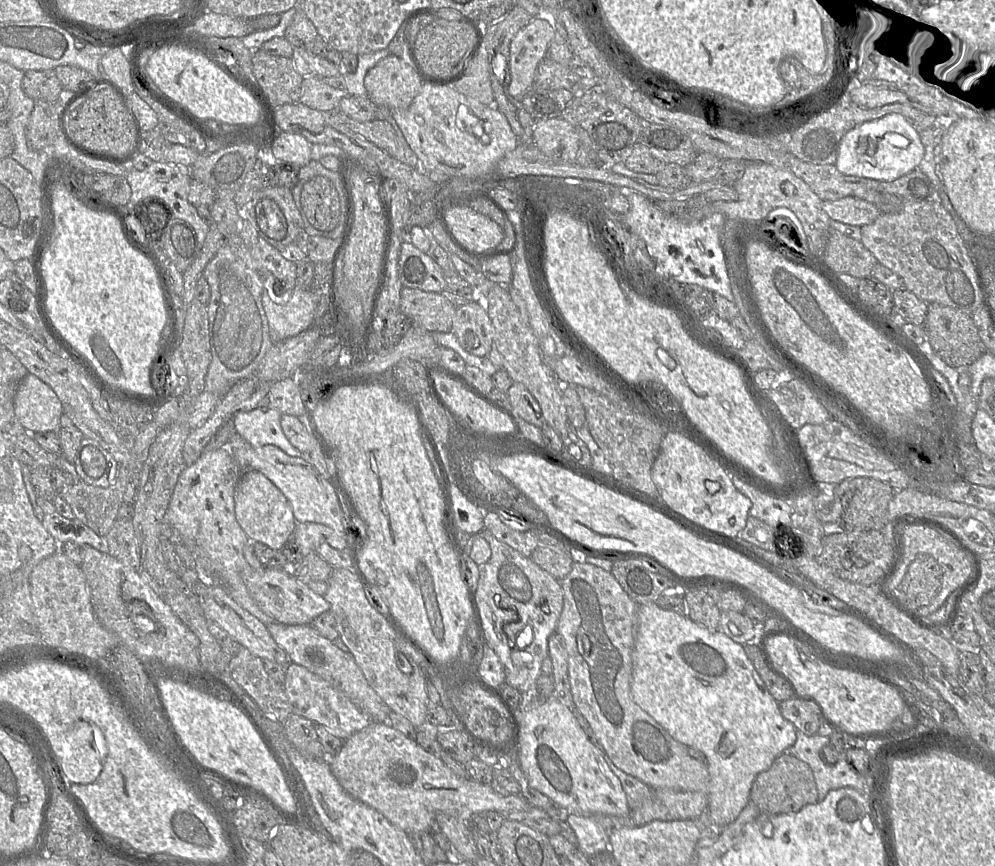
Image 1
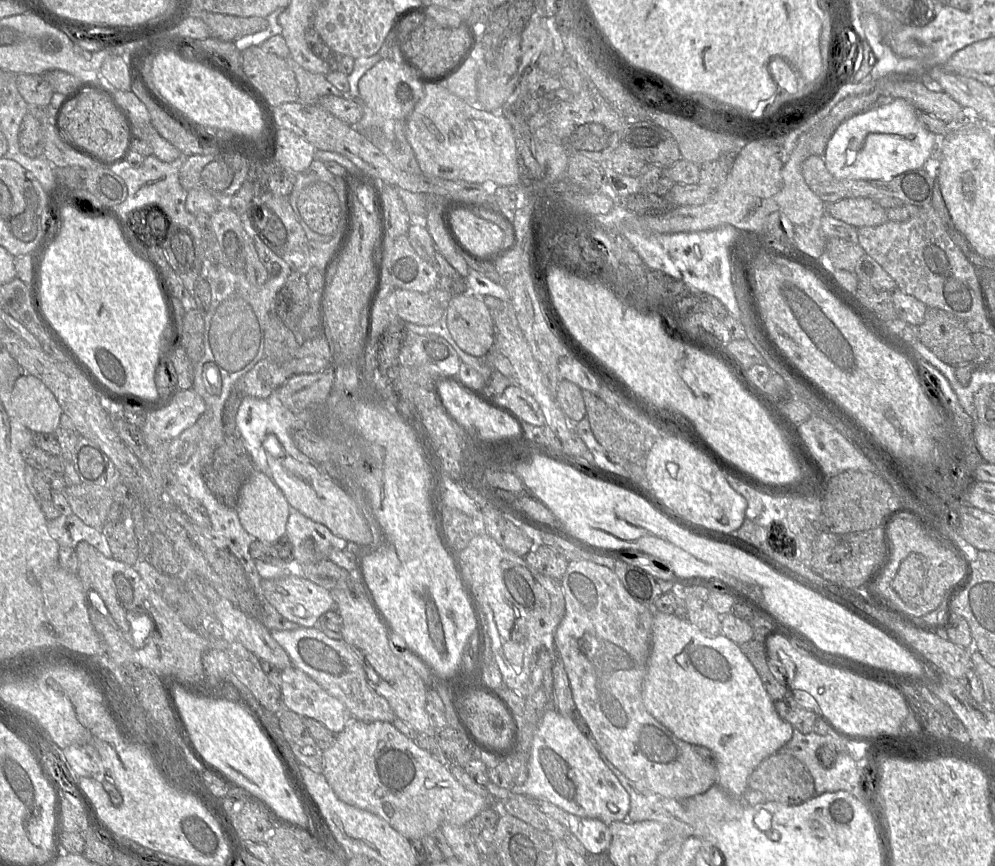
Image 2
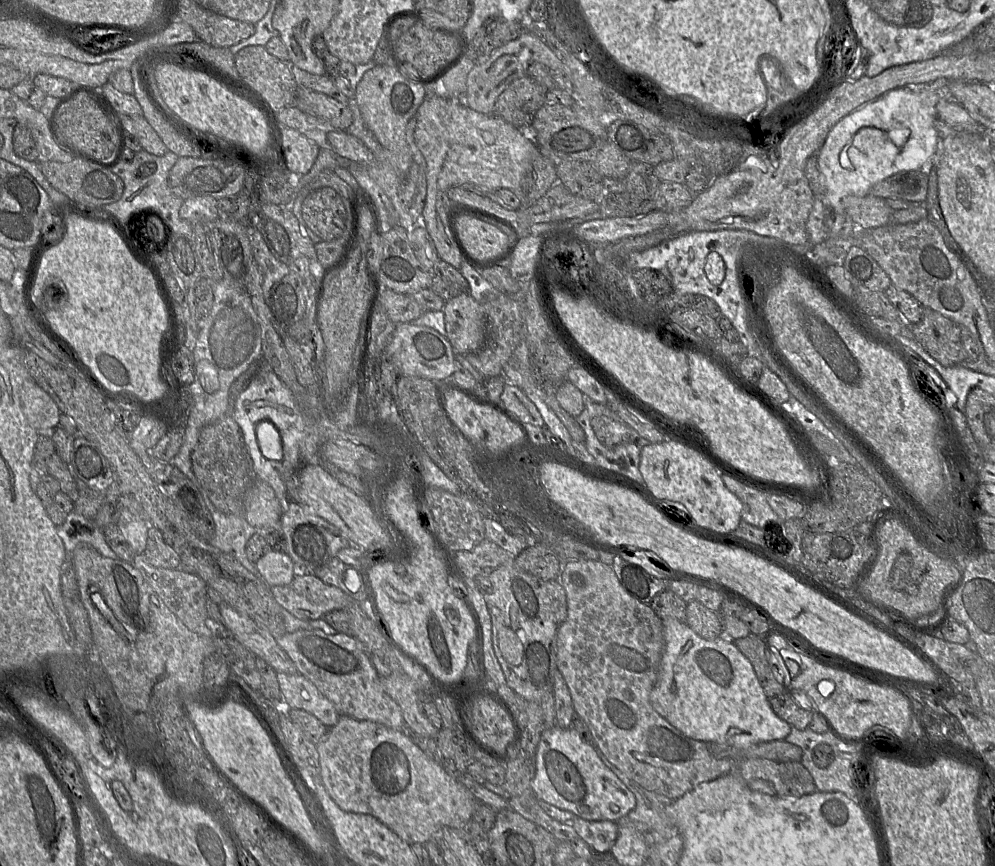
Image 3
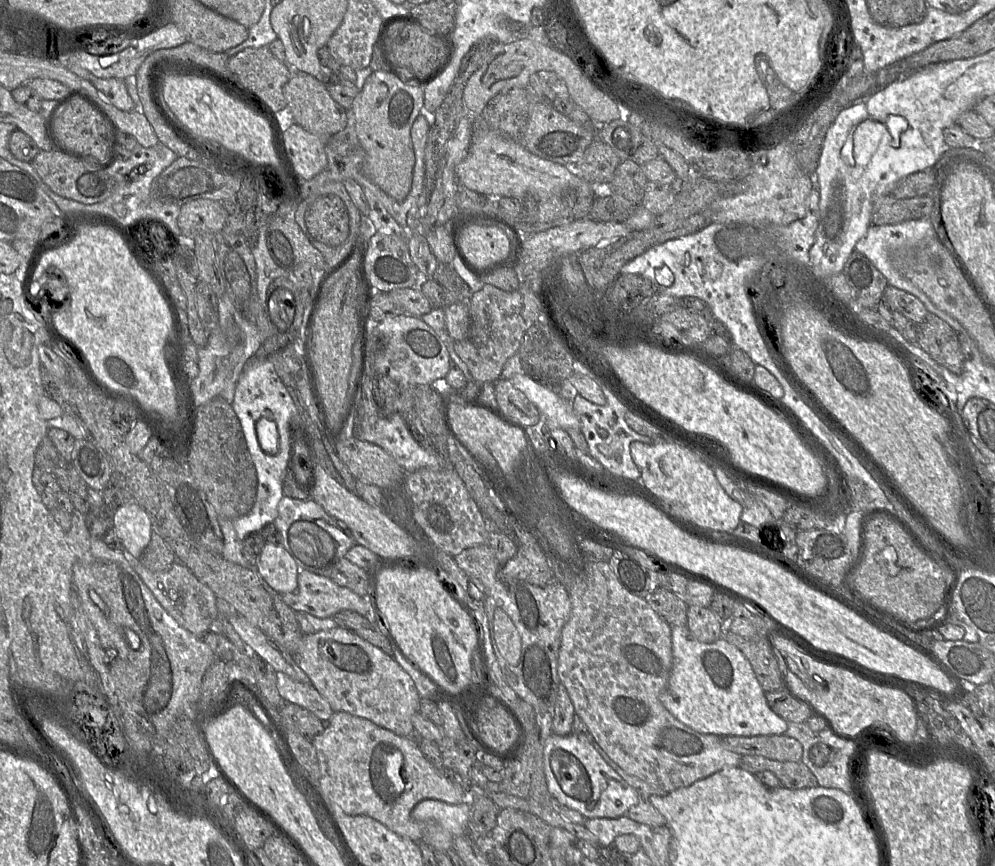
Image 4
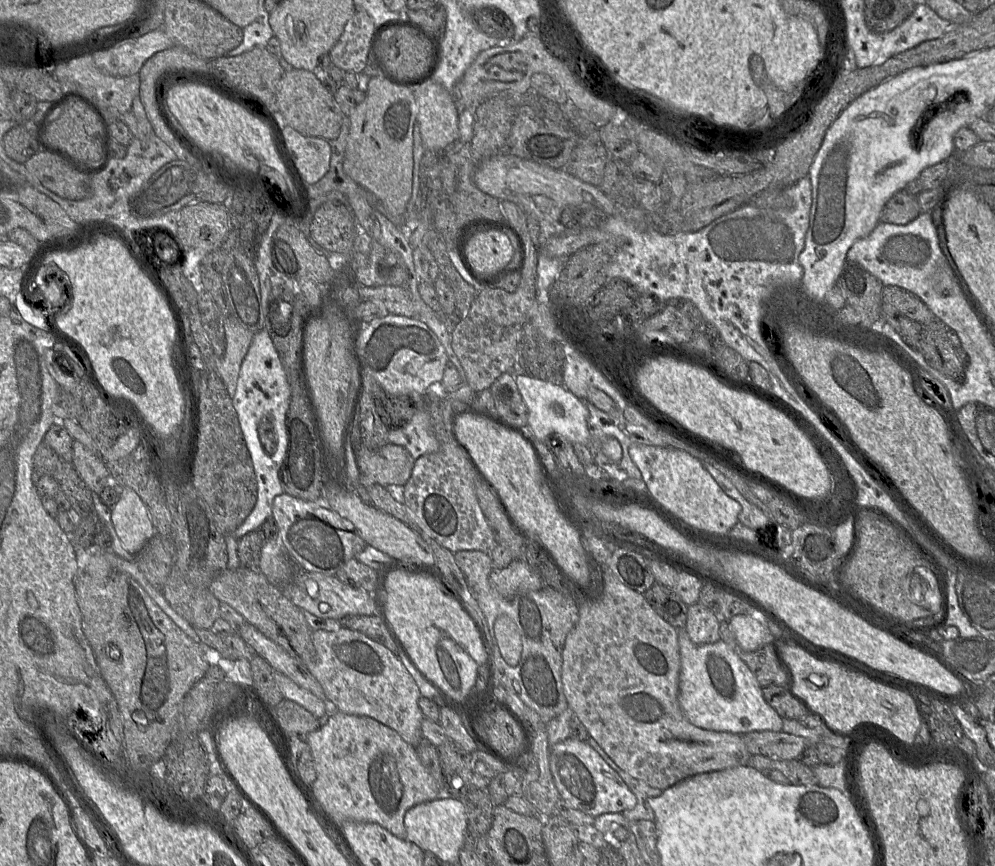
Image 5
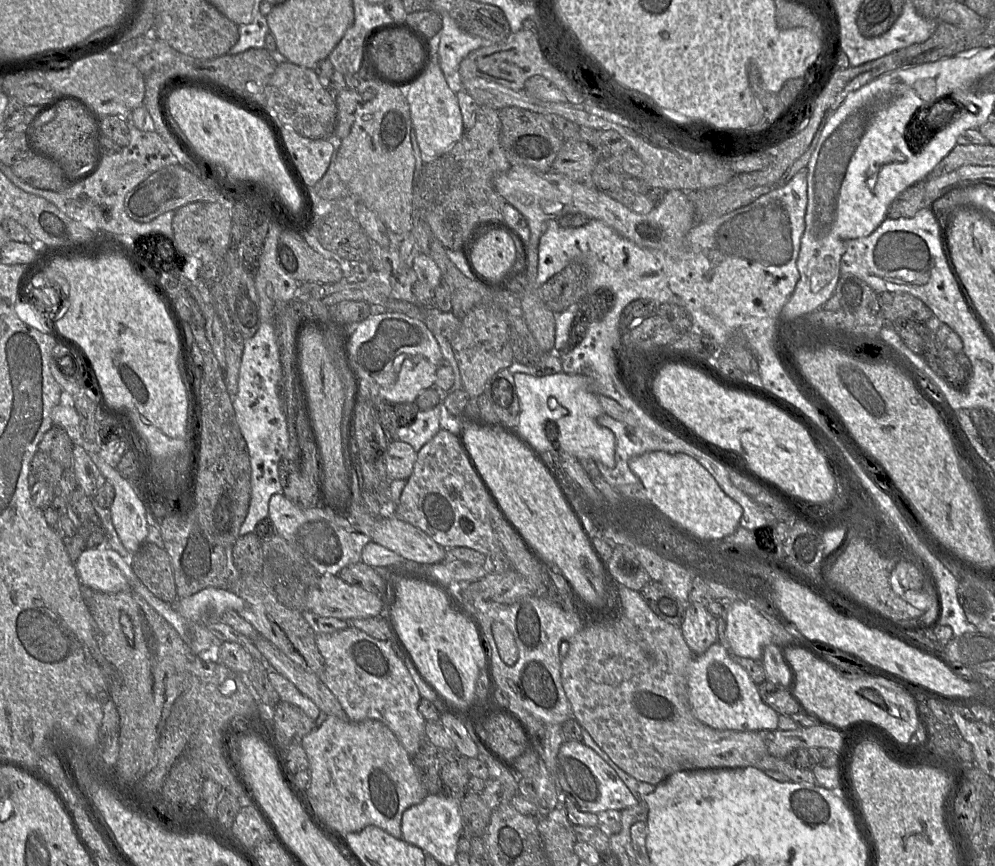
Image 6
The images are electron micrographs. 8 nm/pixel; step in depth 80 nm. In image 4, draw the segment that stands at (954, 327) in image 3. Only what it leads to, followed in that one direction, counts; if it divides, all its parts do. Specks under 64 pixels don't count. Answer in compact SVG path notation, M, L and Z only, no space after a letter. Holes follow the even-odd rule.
M929 312L924 322L917 326L918 346L938 364L950 372L960 375L963 371L964 356L960 351L957 332L948 323Z

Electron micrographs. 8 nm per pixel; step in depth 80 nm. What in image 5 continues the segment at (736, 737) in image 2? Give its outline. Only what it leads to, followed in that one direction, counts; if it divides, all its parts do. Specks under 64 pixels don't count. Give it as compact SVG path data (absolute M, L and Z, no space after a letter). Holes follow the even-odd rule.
M677 629L680 651L679 705L688 721L701 729L745 735L751 732L780 732L783 720L769 706L755 676L723 641L695 644L686 629Z

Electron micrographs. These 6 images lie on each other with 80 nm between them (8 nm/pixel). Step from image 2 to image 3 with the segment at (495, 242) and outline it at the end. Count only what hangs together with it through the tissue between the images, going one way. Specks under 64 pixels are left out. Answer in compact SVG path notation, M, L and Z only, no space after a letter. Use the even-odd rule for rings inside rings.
M463 215L457 219L456 228L465 252L476 262L498 257L508 247L507 233L487 221Z

